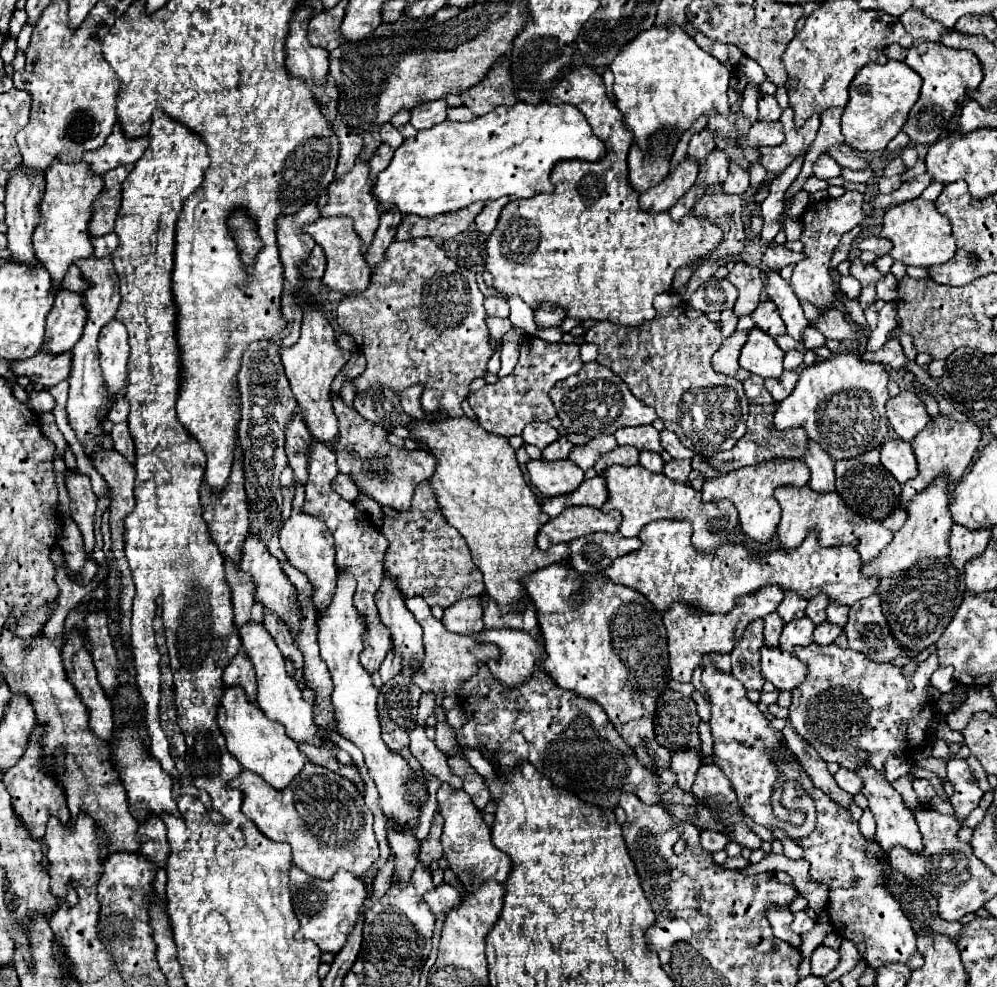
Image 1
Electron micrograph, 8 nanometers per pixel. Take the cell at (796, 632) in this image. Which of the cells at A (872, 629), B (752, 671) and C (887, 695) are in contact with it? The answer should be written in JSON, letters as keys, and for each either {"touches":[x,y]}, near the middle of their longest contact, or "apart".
{"A":"apart","B":"apart","C":{"touches":[803,646]}}

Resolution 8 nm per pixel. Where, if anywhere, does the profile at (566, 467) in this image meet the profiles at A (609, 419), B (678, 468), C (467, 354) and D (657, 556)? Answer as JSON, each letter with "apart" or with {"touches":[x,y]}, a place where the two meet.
{"A":"apart","B":"apart","C":"apart","D":"apart"}

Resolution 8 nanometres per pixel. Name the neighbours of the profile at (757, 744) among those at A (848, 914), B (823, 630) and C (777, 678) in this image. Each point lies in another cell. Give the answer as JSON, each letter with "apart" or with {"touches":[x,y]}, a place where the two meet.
{"A":{"touches":[812,830]},"B":"apart","C":"apart"}

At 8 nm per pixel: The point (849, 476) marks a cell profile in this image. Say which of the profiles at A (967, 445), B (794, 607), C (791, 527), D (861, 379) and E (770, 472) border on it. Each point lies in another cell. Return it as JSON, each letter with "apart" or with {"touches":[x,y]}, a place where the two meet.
{"A":{"touches":[900,495]},"B":"apart","C":{"touches":[855,511]},"D":{"touches":[857,455]},"E":"apart"}

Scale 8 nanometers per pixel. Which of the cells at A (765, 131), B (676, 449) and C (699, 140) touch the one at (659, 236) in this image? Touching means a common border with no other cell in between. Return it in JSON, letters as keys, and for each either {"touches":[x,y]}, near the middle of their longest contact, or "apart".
{"A":"apart","B":"apart","C":"apart"}

